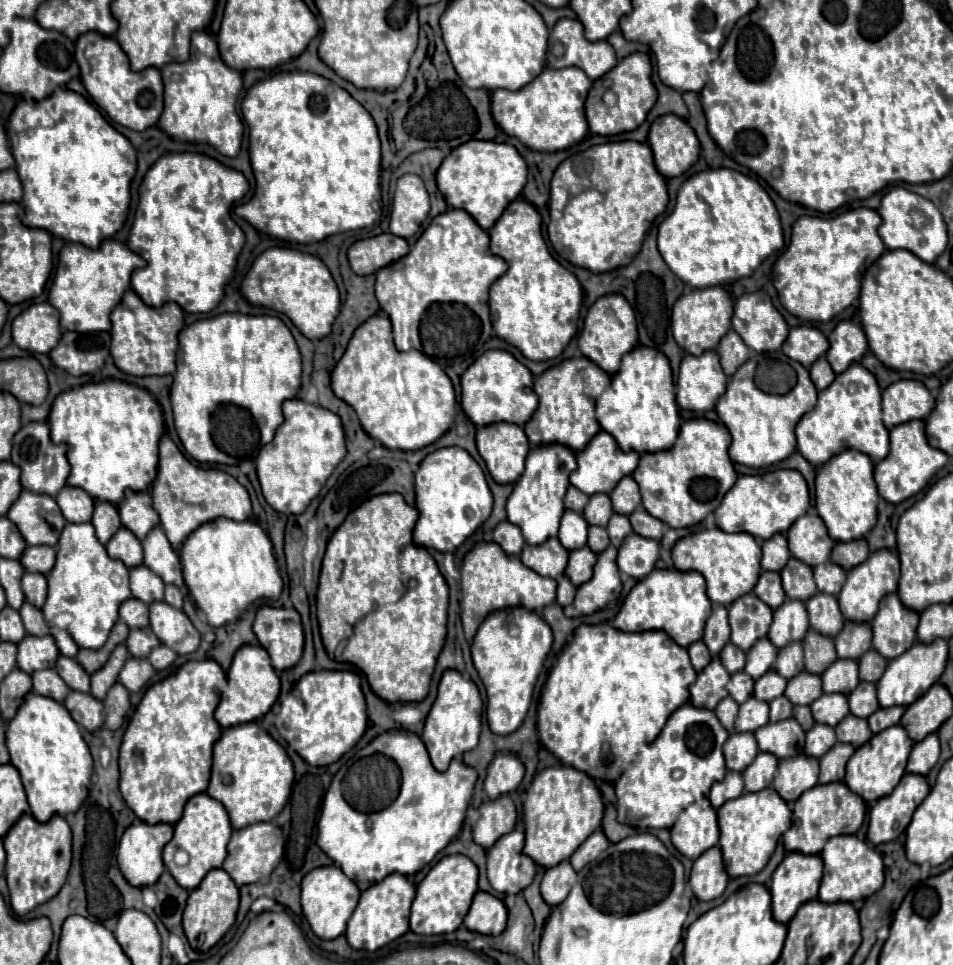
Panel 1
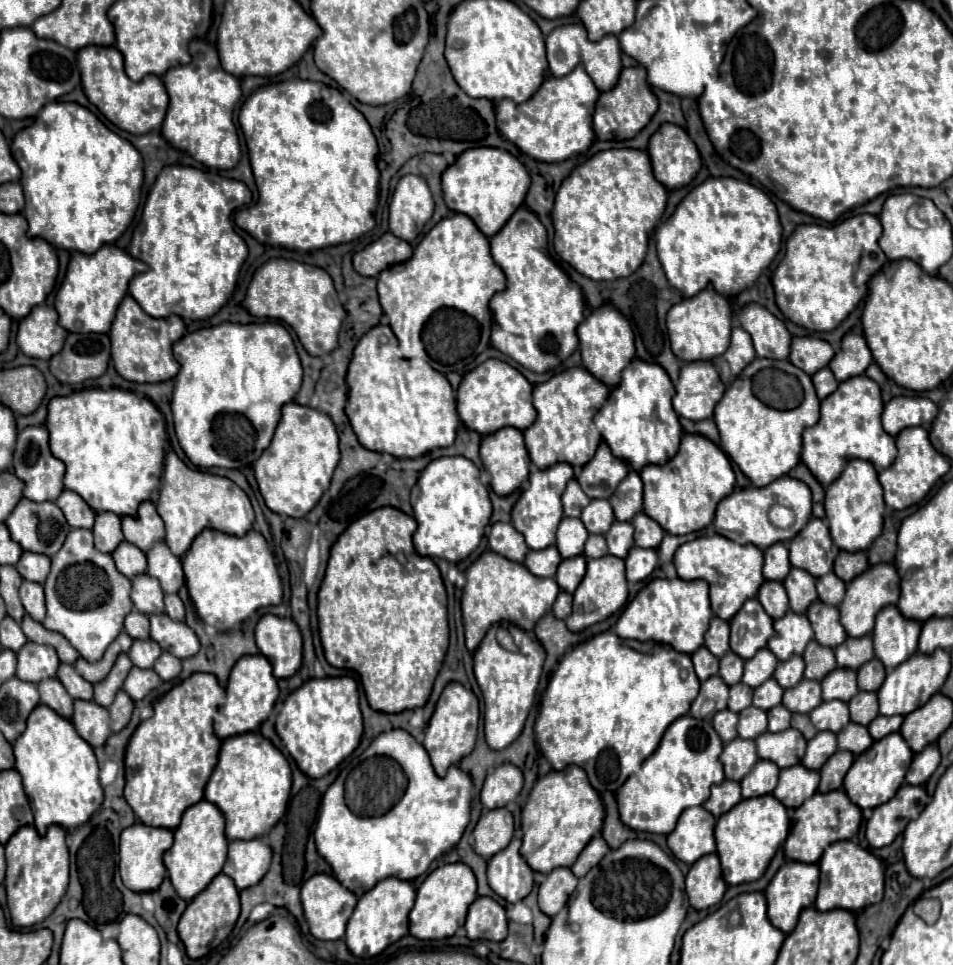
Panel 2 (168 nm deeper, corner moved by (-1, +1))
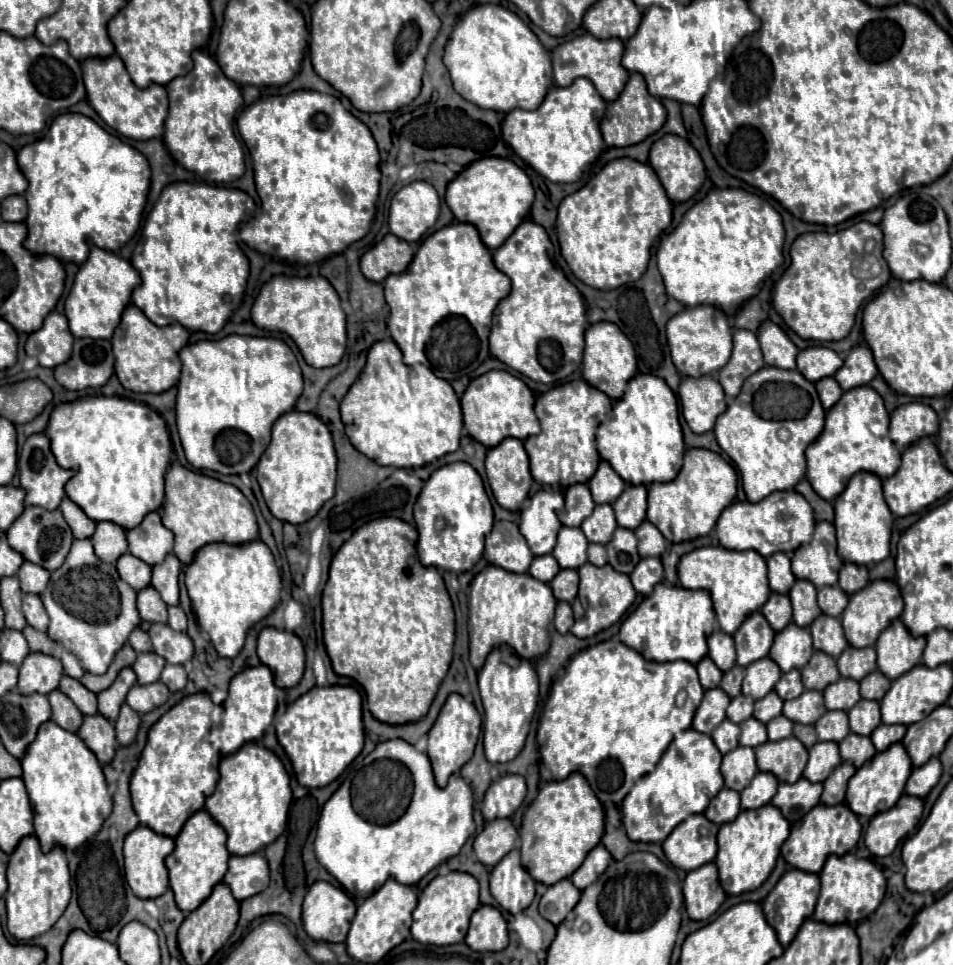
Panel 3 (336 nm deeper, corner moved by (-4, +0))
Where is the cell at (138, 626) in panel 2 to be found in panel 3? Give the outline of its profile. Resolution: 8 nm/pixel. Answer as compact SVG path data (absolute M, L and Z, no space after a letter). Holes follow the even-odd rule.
M135 628L135 630L131 632L131 636L129 636L129 646L131 646L137 654L141 654L141 652L151 652L149 634L143 632L143 630L139 630L139 628Z

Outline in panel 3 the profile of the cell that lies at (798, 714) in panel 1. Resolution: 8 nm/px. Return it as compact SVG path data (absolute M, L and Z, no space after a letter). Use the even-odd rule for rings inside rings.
M795 724L793 726L793 736L797 736L797 740L801 740L805 744L805 748L811 748L817 742L817 734L813 726L805 726L805 724Z

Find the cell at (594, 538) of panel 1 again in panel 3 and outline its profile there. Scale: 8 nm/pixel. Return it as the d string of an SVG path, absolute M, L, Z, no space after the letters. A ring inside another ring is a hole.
M589 544L589 562L593 566L605 566L607 564L605 546L601 546L601 544Z

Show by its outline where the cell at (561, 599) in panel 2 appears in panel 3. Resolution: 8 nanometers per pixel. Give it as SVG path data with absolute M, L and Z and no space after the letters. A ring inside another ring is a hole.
M559 602L557 604L557 612L555 612L553 624L555 624L555 630L559 634L567 634L571 630L571 626L573 626L573 610L571 610L571 606L567 602Z

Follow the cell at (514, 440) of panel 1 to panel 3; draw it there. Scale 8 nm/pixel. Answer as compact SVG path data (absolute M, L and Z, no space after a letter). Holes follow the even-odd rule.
M505 438L487 452L485 466L497 504L505 510L517 512L533 484L523 442L517 438Z

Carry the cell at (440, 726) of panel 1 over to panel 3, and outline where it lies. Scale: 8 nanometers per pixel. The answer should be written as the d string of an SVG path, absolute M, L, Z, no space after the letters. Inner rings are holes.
M451 694L447 698L447 702L443 704L437 722L433 724L433 728L429 730L429 746L427 746L427 756L431 760L431 768L433 768L433 776L439 788L445 788L449 776L453 772L457 772L471 756L477 744L481 732L481 716L475 710L475 706L471 702L467 702L463 696L459 694Z

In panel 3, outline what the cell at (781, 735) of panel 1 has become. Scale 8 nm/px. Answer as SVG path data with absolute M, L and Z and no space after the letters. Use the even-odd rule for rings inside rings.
M795 736L779 742L765 742L755 748L755 756L761 772L773 772L773 776L785 784L795 784L807 764L807 748Z

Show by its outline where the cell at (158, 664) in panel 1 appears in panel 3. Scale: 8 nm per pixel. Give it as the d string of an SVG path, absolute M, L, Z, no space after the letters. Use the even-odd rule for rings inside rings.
M167 664L163 668L163 674L161 674L161 682L171 690L171 692L177 692L177 690L183 690L185 684L187 684L187 672L181 664Z

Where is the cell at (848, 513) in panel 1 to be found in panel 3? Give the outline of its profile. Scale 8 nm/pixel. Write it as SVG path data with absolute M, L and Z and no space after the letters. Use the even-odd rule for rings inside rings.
M857 472L843 494L835 500L835 528L837 528L837 554L851 564L877 564L889 556L891 538L891 510L885 504L881 478L871 472Z

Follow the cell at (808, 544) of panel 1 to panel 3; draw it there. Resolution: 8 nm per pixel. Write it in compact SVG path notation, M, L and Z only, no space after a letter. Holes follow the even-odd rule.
M819 522L815 526L811 542L793 552L791 564L795 578L809 580L817 588L835 586L843 560L837 556L837 540L833 524Z

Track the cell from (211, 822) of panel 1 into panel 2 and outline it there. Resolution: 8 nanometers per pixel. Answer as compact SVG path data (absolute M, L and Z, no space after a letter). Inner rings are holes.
M206 799L198 801L196 805L184 811L182 823L174 829L174 845L164 853L164 865L168 869L170 881L182 899L186 901L194 899L222 871L228 847L224 829L226 829L226 819L222 811Z

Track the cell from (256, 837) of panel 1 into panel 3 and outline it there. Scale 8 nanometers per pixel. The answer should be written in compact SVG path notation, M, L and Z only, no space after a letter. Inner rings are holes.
M249 854L249 856L231 856L229 858L229 870L223 878L223 884L229 886L231 894L235 896L237 902L251 898L259 892L263 892L269 886L269 864L261 854Z

